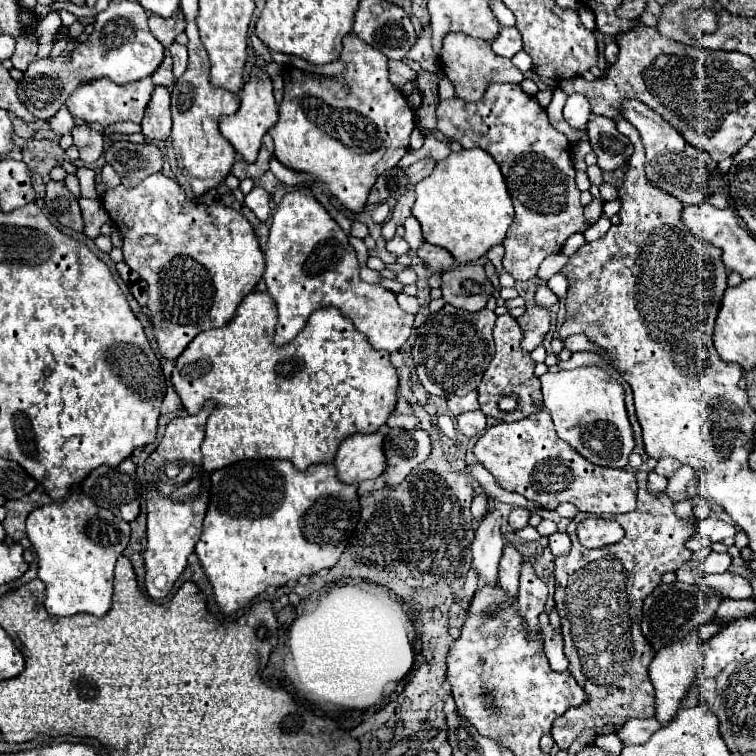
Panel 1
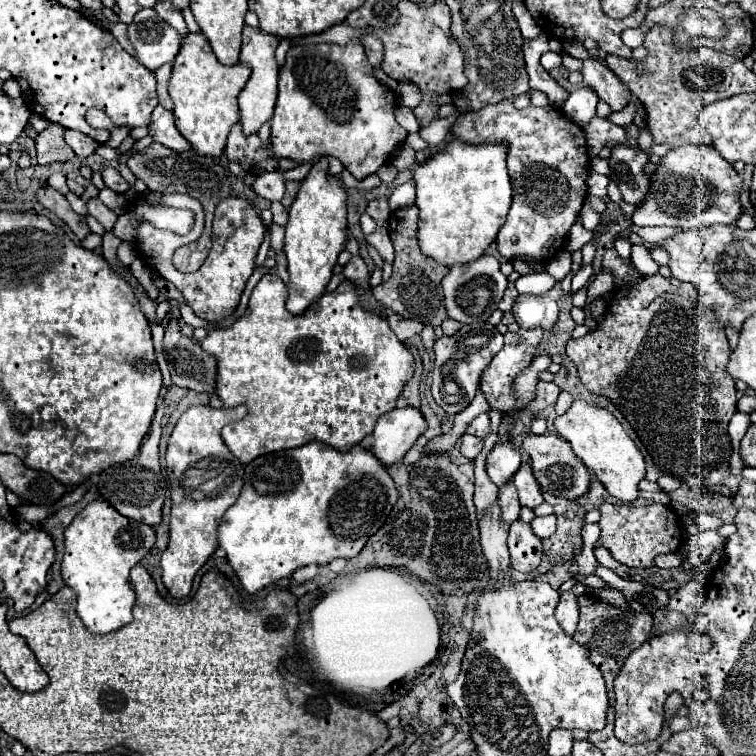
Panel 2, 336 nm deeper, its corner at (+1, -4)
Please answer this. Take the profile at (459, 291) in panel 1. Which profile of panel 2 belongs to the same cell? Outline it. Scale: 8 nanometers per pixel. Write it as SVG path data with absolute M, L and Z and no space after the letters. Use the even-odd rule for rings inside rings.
M481 256L467 264L455 264L449 274L443 278L443 294L445 294L445 308L449 318L461 324L485 322L489 316L499 308L503 292L507 288L507 278L499 270L499 260L493 256Z

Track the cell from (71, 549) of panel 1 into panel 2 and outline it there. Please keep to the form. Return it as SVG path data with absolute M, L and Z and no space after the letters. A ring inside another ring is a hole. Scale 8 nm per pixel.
M95 500L95 502L89 502L73 518L73 522L65 528L63 536L65 536L65 552L61 560L61 578L69 588L77 592L75 612L83 620L85 628L93 634L107 634L131 622L133 620L131 608L135 604L135 592L133 592L133 586L129 584L129 570L151 550L155 542L153 528L117 514L117 510L113 510L113 506L109 506L109 502L105 500Z

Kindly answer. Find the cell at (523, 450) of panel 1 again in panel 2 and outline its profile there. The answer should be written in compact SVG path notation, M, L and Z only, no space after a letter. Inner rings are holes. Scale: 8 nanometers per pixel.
M527 434L521 442L521 450L527 454L527 458L531 462L533 476L545 492L549 492L553 496L559 496L559 498L567 498L567 500L579 500L581 496L585 496L589 492L589 486L591 486L589 470L573 454L569 442L563 440L561 436L555 436L555 434L541 434L541 436Z

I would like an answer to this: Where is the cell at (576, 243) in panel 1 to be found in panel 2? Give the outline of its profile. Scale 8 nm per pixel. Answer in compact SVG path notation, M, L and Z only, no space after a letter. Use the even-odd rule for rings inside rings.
M583 206L583 210L581 210L581 224L587 228L587 230L595 230L597 228L597 224L599 224L599 214L597 212L593 212L589 206Z

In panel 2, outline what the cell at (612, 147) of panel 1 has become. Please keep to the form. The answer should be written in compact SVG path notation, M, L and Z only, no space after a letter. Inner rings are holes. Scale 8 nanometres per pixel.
M617 144L611 148L611 158L607 160L611 180L619 186L623 200L629 204L637 204L649 188L649 178L643 174L647 158L649 156L643 150L635 150L627 144Z

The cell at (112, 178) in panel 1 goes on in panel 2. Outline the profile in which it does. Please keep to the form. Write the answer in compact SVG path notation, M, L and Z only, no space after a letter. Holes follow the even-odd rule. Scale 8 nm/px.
M107 166L107 168L103 170L103 182L105 182L105 186L111 188L113 192L125 192L125 190L129 190L127 180L119 174L117 168L111 168L111 166Z

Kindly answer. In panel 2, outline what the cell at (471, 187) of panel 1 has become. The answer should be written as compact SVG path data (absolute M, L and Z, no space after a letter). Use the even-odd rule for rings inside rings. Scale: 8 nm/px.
M459 140L433 154L413 172L419 208L419 246L443 266L465 264L483 256L505 224L511 208L511 182L505 166L505 146L469 146Z

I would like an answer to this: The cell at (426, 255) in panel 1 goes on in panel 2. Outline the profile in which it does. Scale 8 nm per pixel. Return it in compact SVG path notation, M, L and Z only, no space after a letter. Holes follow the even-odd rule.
M399 208L391 212L389 218L389 236L395 248L395 262L393 274L387 282L373 288L373 296L385 304L389 310L397 312L407 320L415 320L429 326L439 326L447 318L447 310L443 304L443 290L441 280L449 272L449 268L441 266L433 258L425 256L417 244L417 208Z

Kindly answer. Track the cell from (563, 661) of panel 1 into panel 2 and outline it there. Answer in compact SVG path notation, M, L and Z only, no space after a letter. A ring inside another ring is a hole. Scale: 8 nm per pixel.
M563 592L557 604L557 622L565 630L565 634L573 636L577 630L579 622L579 608L577 608L577 598L573 592Z

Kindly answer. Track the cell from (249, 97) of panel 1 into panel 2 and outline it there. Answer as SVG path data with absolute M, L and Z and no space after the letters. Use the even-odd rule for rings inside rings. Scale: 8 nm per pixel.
M249 26L243 28L243 48L239 62L247 64L251 68L251 78L245 84L245 88L239 92L239 116L241 116L241 126L243 134L257 134L257 130L271 120L273 110L275 110L275 98L277 98L277 76L279 76L279 66L275 62L275 48L277 48L279 38L275 34L263 34L261 30L253 30Z

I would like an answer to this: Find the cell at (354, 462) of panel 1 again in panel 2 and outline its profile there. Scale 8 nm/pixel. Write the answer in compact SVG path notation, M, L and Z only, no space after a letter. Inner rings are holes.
M395 408L377 418L371 452L383 466L399 462L415 440L425 432L427 422L415 408Z

